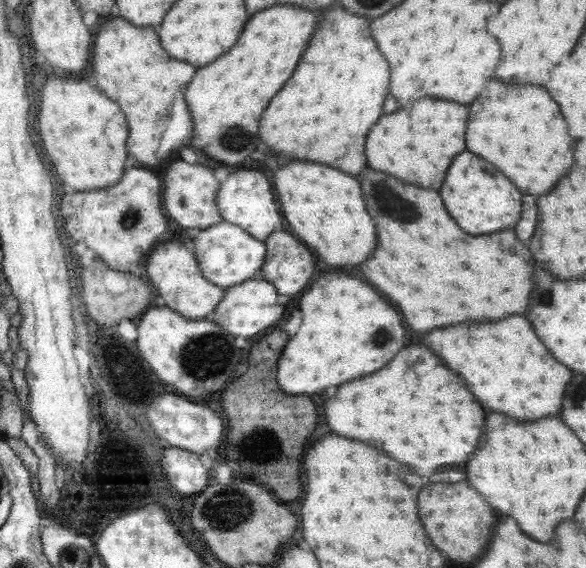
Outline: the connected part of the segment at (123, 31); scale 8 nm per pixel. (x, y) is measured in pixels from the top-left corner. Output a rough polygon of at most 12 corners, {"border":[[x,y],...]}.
{"border":[[99,25],[95,83],[131,119],[131,155],[167,161],[193,135],[195,67],[151,27]]}

